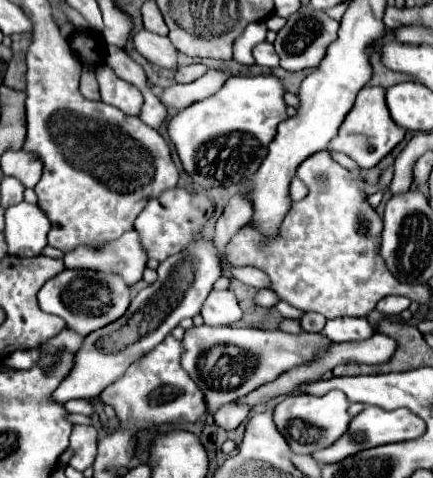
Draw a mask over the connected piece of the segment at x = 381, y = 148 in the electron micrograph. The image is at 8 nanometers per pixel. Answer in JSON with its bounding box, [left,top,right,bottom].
[330,86,406,168]

